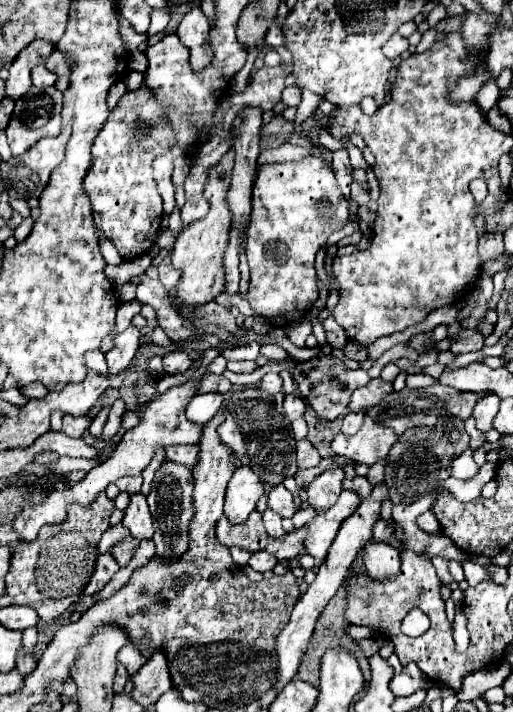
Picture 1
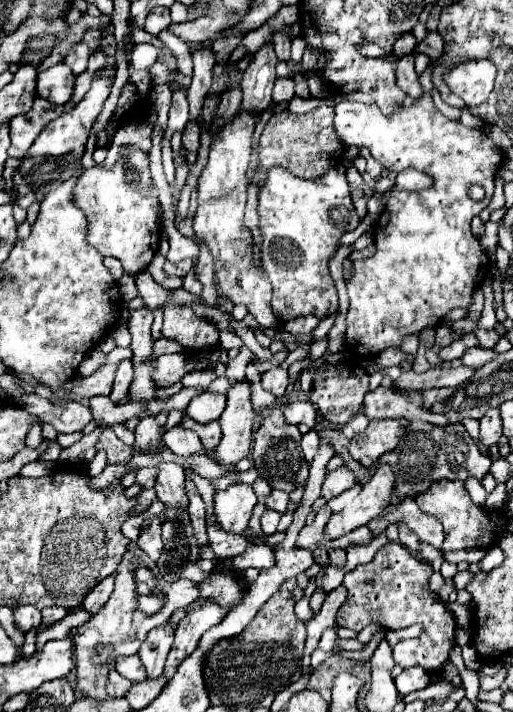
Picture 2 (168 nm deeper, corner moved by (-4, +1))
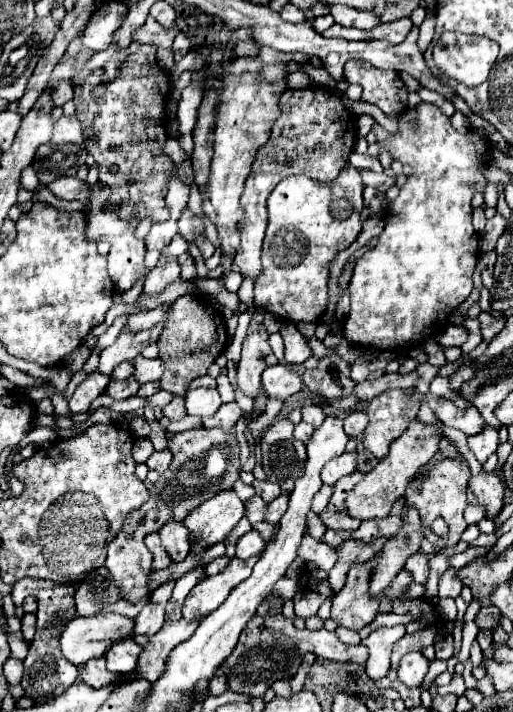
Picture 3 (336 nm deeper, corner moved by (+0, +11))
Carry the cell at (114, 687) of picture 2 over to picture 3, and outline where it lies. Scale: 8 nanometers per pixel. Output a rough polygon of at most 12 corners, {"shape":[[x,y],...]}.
{"shape":[[105,659],[87,661],[81,679],[101,689],[119,675],[109,673]]}

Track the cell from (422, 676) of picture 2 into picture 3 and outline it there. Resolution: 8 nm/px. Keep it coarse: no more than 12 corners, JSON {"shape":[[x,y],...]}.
{"shape":[[407,653],[397,675],[407,687],[419,687],[429,661],[421,653]]}

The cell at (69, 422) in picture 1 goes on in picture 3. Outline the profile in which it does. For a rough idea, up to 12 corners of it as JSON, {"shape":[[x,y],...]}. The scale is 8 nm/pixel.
{"shape":[[95,369],[69,401],[73,413],[85,413],[105,393],[109,377]]}

